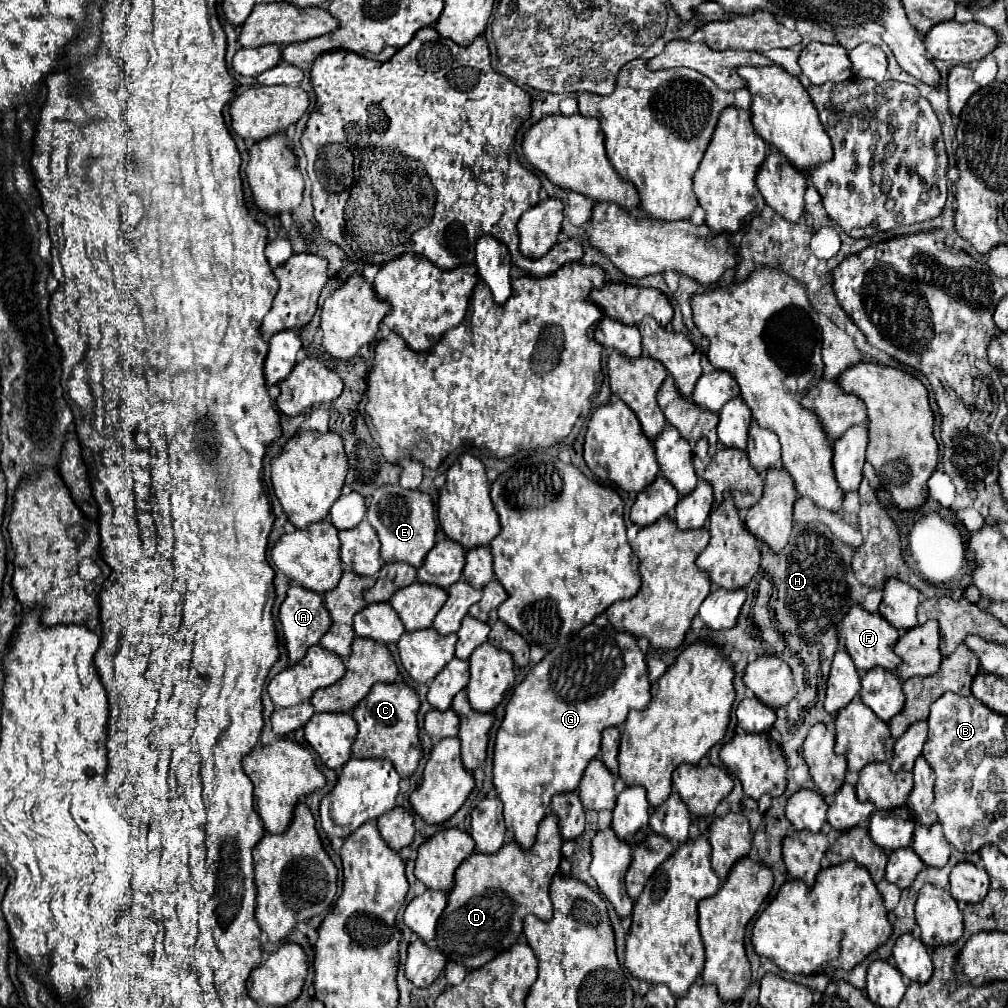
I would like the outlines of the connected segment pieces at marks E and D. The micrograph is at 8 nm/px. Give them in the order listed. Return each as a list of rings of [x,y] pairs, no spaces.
[[[399,485],[379,487],[373,493],[371,503],[367,507],[367,521],[373,525],[373,529],[379,535],[381,559],[385,563],[401,561],[401,563],[411,563],[415,569],[419,569],[425,555],[435,545],[435,531],[437,531],[435,507],[431,497],[423,491],[403,489]]]
[[[575,791],[555,795],[551,799],[551,811],[559,817],[559,825],[555,815],[545,815],[533,849],[523,851],[517,841],[509,839],[495,855],[473,853],[459,865],[455,871],[455,887],[439,917],[435,937],[437,947],[449,961],[463,963],[467,969],[477,969],[519,939],[523,933],[523,919],[529,913],[543,921],[553,917],[549,885],[559,869],[561,843],[563,839],[577,839],[583,833],[585,811]]]

